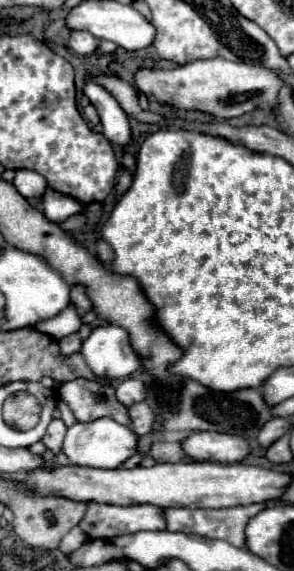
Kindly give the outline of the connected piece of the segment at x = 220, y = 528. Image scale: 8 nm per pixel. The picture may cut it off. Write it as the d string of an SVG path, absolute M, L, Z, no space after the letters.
M252 503L230 509L166 509L168 531L196 533L208 539L224 539L234 547L244 547L244 529L266 503Z

